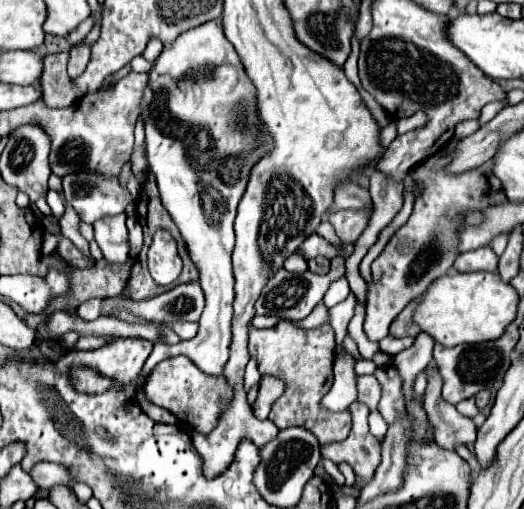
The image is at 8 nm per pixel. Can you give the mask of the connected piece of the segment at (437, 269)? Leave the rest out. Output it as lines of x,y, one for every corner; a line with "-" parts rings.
434,156
410,172
414,180
426,186
426,190
414,204
408,222
396,230
382,254
372,262
372,284
368,284
366,292
364,320
364,332
370,340
382,340
388,334
390,322
402,312
402,308
420,296
432,280
450,270
458,256
458,250
454,250
454,226
462,224
464,212
470,208
480,210
482,206
490,206
490,202
498,202
498,198
506,198
506,194
502,194
502,184
494,174
490,174
490,162
470,174
460,174
458,178
438,174
438,170
442,170
442,162
446,162
446,158

